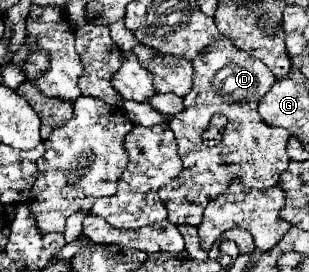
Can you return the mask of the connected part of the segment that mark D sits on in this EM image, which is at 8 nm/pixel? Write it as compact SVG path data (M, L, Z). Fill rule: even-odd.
M221 36L219 42L211 44L193 60L193 68L193 90L183 98L185 110L169 120L169 128L177 136L183 170L159 190L159 198L169 210L169 222L199 226L209 200L225 192L233 176L239 176L249 188L271 188L279 182L279 176L289 164L289 132L285 132L285 128L269 128L261 122L257 104L275 84L275 76L261 60L241 52L233 40ZM215 112L223 112L229 122L223 142L209 148L201 142L201 132L207 128Z

